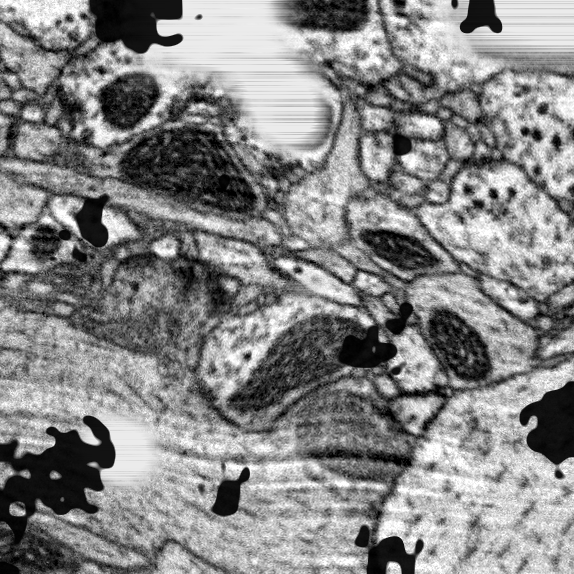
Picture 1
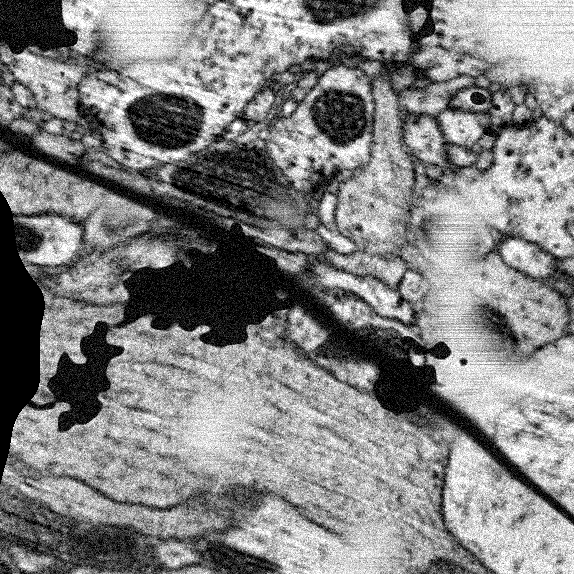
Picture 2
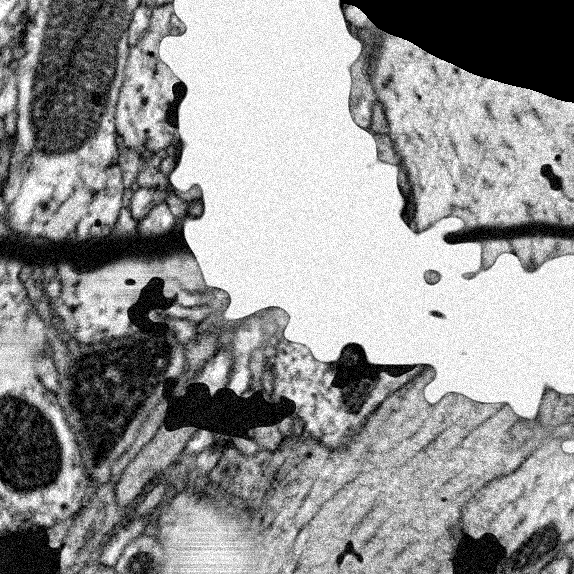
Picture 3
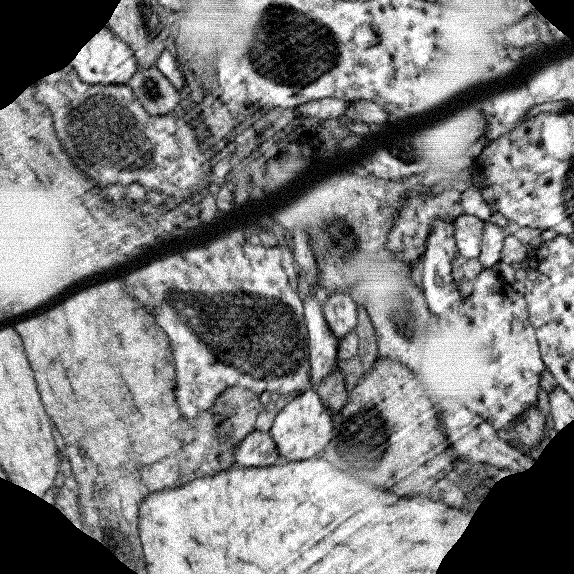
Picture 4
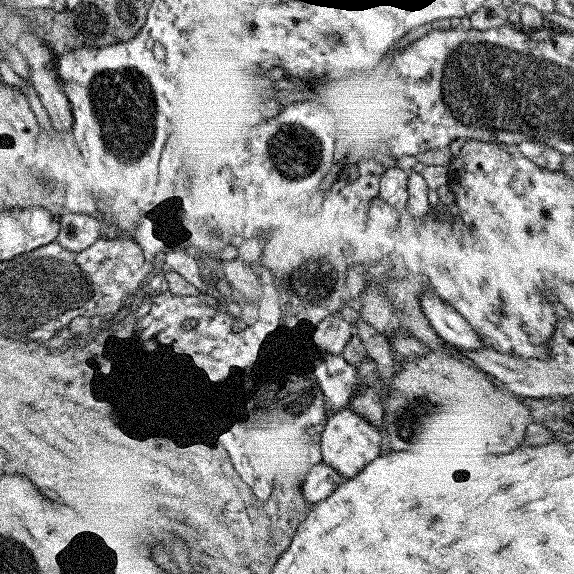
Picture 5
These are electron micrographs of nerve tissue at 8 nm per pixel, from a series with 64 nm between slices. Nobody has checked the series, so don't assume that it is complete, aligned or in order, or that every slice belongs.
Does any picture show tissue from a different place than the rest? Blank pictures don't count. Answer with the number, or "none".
none

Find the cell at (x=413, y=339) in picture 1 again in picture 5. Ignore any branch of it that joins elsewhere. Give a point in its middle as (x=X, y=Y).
(x=349, y=442)

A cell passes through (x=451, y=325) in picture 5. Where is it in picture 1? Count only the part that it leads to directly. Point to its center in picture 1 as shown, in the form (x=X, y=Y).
(x=513, y=300)

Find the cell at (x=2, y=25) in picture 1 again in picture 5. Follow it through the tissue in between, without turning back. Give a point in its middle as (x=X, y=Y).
(x=44, y=61)

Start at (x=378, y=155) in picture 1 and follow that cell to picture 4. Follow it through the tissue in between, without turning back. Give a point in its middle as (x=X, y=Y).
(x=493, y=344)

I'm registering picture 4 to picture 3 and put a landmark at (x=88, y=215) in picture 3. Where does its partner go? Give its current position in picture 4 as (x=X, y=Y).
(x=508, y=177)

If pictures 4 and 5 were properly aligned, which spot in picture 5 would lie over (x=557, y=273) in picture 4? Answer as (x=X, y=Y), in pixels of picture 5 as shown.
(x=477, y=175)

